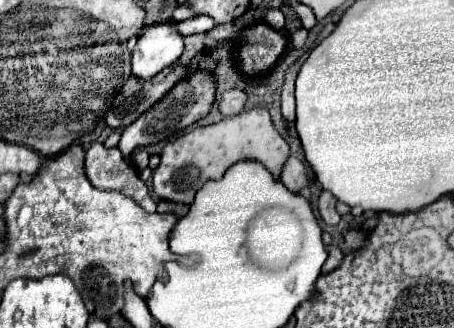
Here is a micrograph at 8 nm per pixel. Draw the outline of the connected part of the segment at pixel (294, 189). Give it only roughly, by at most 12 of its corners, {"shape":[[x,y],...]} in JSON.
{"shape":[[289,157],[281,183],[291,193],[309,185],[307,169],[297,157]]}

